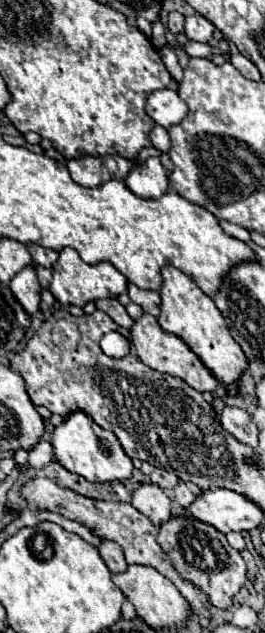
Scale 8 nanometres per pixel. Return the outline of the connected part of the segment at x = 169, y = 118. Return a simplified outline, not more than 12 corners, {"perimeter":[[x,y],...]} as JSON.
{"perimeter":[[155,90],[147,98],[147,114],[171,128],[187,114],[175,90]]}

